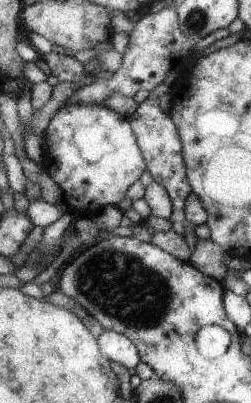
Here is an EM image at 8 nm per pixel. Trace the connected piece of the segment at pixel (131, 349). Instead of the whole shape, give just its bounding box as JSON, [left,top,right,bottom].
[99,329,142,370]

